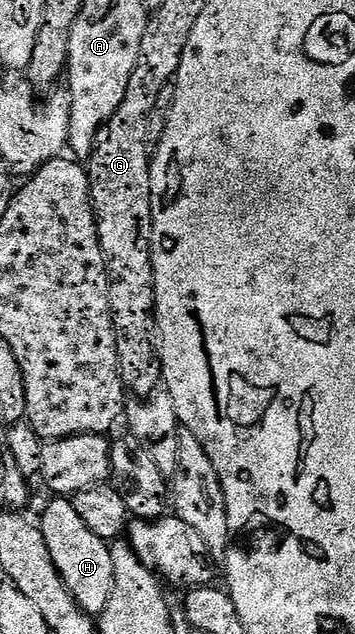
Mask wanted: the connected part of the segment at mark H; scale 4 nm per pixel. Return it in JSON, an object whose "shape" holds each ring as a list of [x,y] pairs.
{"shape":[[[65,497],[53,499],[45,507],[39,518],[39,526],[47,541],[47,549],[51,549],[51,561],[55,561],[55,569],[63,577],[71,597],[75,599],[82,611],[97,617],[107,605],[113,588],[113,570],[111,569],[110,544],[96,536],[92,529],[84,524],[72,502]]]}

